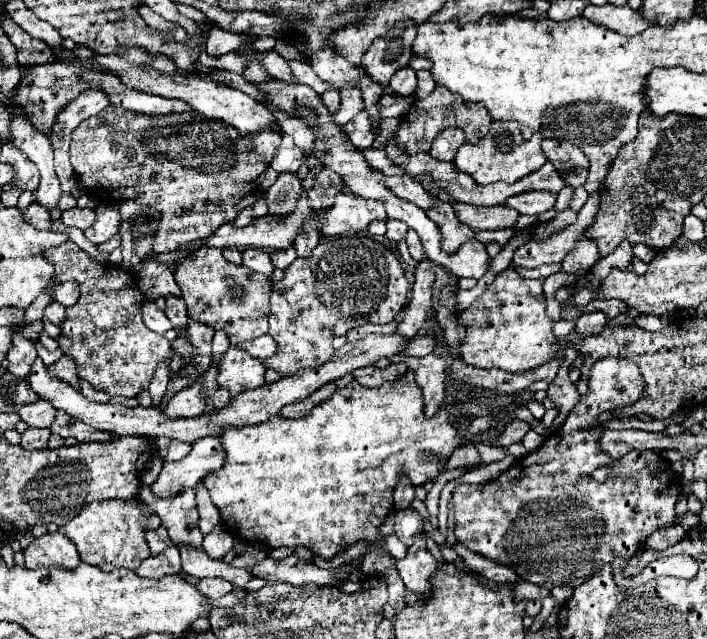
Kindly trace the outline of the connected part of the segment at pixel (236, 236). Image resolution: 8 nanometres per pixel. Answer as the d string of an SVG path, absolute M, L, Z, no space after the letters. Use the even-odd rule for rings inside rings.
M302 194L302 198L298 200L296 212L292 212L286 220L278 222L272 216L264 216L260 220L254 220L246 228L234 228L232 224L224 224L222 228L218 228L218 232L206 238L206 246L208 248L236 246L238 250L244 250L250 246L268 248L268 250L288 248L294 242L298 228L302 228L302 224L306 224L310 218L314 218L314 212L310 210L310 202L306 194Z

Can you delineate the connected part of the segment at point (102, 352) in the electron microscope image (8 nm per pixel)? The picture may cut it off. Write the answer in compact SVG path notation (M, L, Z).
M70 240L58 248L46 250L46 258L54 264L56 282L72 280L80 286L80 298L74 306L66 308L60 336L56 340L60 350L76 360L80 378L110 396L134 398L146 390L156 366L172 352L170 340L148 330L142 322L142 306L146 298L138 288L138 278L122 266L96 262Z

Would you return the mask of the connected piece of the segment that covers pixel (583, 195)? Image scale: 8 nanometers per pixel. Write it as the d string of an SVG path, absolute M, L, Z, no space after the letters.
M580 186L580 188L576 188L574 190L574 194L572 194L572 200L570 200L570 210L574 210L574 212L580 212L580 208L586 204L586 200L588 200L588 192L584 190L584 186Z

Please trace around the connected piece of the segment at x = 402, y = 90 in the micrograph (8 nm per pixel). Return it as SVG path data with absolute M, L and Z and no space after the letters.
M404 66L402 70L398 70L392 76L390 88L398 96L410 96L410 94L414 94L414 90L416 90L416 72L410 66Z

